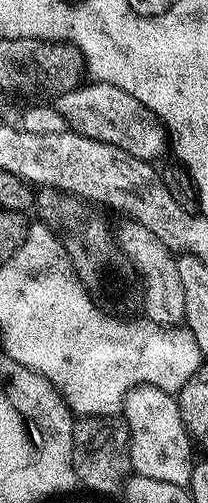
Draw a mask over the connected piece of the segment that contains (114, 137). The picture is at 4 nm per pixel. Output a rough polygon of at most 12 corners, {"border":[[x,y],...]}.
{"border":[[85,82],[54,106],[80,135],[156,161],[163,123],[126,89]]}

